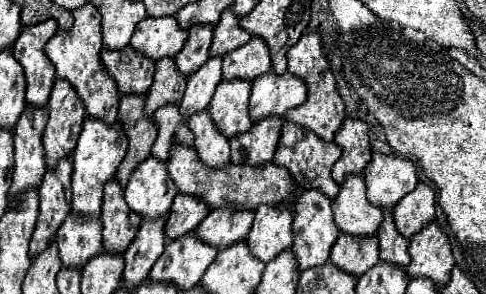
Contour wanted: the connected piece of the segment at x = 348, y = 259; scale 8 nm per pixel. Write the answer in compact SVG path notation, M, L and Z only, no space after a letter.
M341 234L331 248L329 260L343 272L359 278L379 262L379 240L377 236L359 238Z

